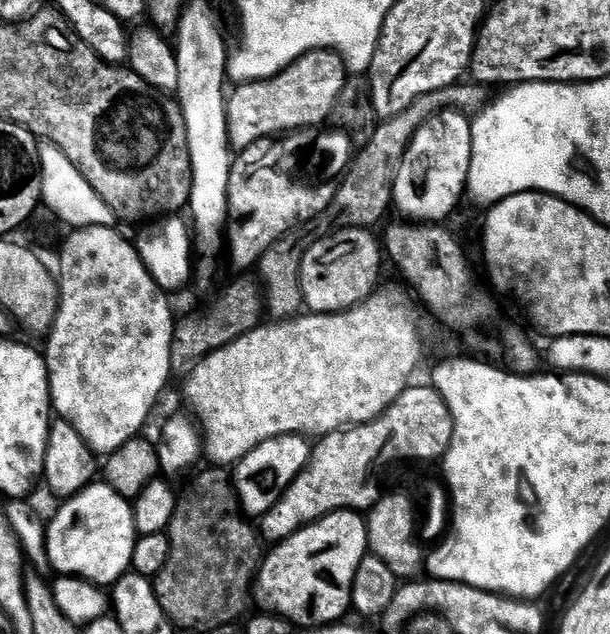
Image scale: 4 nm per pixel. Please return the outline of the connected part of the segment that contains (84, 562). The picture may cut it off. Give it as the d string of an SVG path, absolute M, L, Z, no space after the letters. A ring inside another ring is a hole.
M97 480L79 491L74 498L64 499L58 506L61 507L58 508L57 515L47 522L44 557L57 569L58 575L85 578L102 588L112 587L113 583L119 581L130 569L133 549L139 537L137 526L133 523L130 499L123 497L103 480Z

